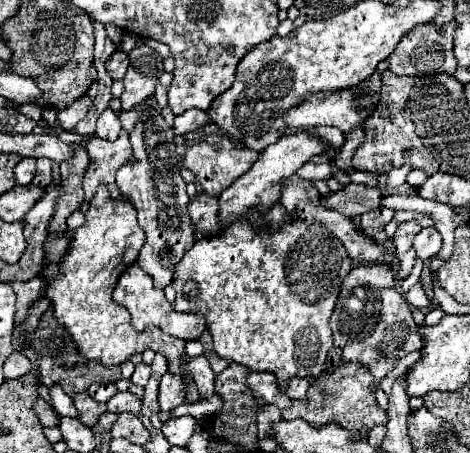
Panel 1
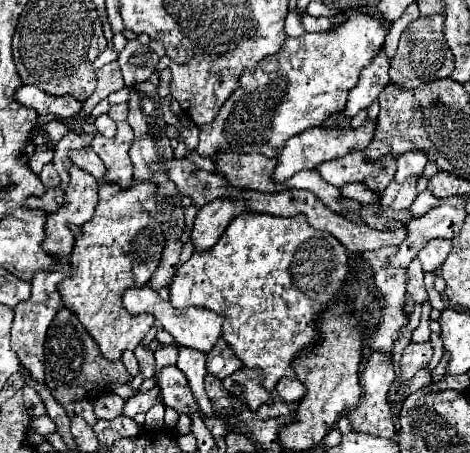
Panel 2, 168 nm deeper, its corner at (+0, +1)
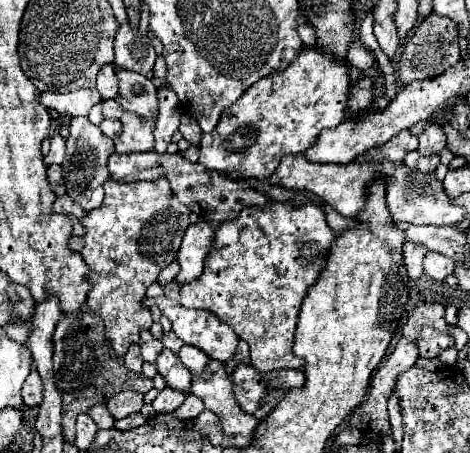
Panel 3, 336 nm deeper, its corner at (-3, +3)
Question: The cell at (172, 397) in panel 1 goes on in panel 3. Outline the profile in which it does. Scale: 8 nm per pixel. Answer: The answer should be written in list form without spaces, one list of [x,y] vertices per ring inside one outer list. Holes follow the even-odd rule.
[[[163,349],[159,353],[155,365],[157,365],[157,371],[167,379],[169,387],[183,391],[183,393],[189,393],[191,371],[181,363],[181,359],[175,353],[171,353],[171,349]]]

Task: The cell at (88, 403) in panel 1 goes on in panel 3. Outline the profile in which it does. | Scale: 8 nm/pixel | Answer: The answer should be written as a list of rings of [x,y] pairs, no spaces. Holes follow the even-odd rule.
[[[121,391],[107,401],[107,409],[115,419],[123,419],[131,413],[137,413],[141,411],[141,407],[143,407],[143,395],[135,391]]]

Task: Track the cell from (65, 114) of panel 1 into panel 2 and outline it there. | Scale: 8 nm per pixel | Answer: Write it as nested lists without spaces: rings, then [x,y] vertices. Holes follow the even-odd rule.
[[[112,61],[108,65],[104,65],[100,71],[98,71],[98,85],[94,89],[94,93],[90,95],[90,99],[86,99],[82,103],[82,109],[78,111],[78,117],[84,119],[92,113],[94,105],[100,103],[102,99],[106,99],[112,91],[118,91],[124,87],[124,79],[122,79],[122,73],[118,71],[118,61]]]

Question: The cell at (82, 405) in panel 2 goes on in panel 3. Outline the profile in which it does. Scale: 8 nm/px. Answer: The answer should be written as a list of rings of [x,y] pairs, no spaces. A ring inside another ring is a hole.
[[[97,405],[97,407],[93,407],[93,409],[89,411],[89,415],[93,417],[93,421],[97,423],[99,429],[109,429],[109,427],[113,427],[113,423],[115,423],[113,415],[109,413],[109,409],[107,409],[105,405]]]

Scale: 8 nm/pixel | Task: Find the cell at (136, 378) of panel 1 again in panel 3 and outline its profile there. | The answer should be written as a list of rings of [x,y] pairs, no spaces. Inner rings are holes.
[[[143,329],[143,331],[141,331],[139,347],[141,347],[141,355],[143,355],[143,359],[149,361],[149,363],[155,363],[157,355],[159,355],[161,349],[163,349],[163,343],[161,343],[161,339],[153,337],[147,329]]]

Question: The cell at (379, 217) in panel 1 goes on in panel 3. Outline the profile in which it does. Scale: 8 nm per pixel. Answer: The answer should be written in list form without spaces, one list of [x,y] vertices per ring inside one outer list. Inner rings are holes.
[[[411,151],[411,153],[405,157],[405,161],[413,161],[413,163],[409,163],[409,165],[413,165],[413,167],[421,169],[423,173],[427,173],[427,171],[433,171],[433,169],[439,165],[439,155],[429,155],[429,157],[425,157],[425,155],[419,155],[417,151]]]

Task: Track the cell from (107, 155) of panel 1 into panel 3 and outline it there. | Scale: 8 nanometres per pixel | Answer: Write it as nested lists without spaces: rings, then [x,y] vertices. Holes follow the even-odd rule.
[[[123,113],[123,133],[115,139],[117,153],[141,153],[153,151],[155,119],[145,119],[137,113]]]

